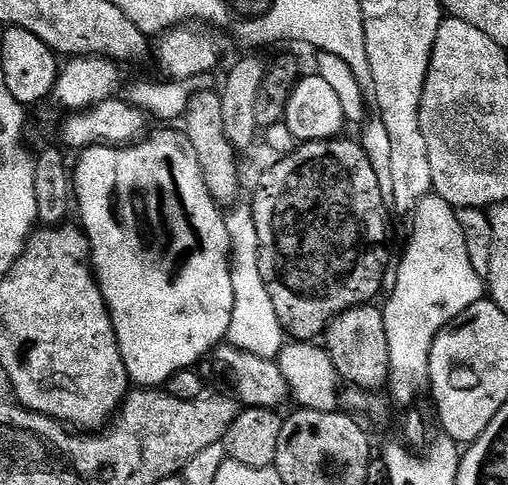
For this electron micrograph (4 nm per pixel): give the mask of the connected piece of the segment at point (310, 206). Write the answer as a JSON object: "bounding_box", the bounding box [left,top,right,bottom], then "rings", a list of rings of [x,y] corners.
{"bounding_box":[250,139,389,342],"rings":[[[344,139],[309,140],[301,143],[288,155],[279,157],[273,168],[268,168],[261,174],[260,181],[256,184],[256,193],[250,197],[254,226],[258,230],[258,266],[262,270],[262,282],[266,282],[266,290],[270,290],[270,302],[274,302],[274,310],[278,310],[278,318],[285,333],[296,342],[312,342],[323,337],[328,325],[343,312],[360,304],[373,303],[384,284],[384,243],[388,240],[389,205],[383,196],[382,176],[379,171],[376,173],[377,165],[368,156],[363,143],[355,144],[352,140]]]}

